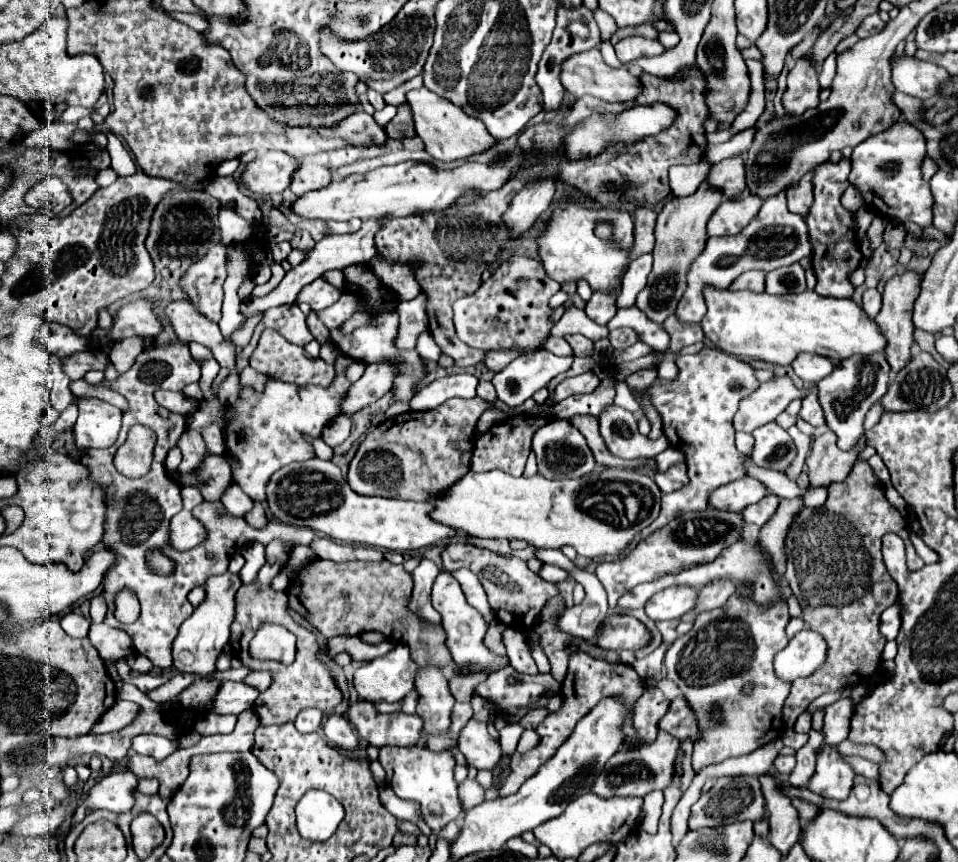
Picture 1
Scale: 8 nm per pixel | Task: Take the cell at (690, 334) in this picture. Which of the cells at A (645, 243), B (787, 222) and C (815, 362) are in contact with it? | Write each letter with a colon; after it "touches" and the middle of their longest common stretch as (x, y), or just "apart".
A: apart
B: touches (685, 324)
C: apart

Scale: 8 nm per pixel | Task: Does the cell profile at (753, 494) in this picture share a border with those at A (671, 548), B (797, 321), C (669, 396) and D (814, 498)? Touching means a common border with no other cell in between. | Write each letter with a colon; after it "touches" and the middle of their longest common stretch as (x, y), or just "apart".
A: touches (724, 509)
B: apart
C: touches (721, 486)
D: apart

